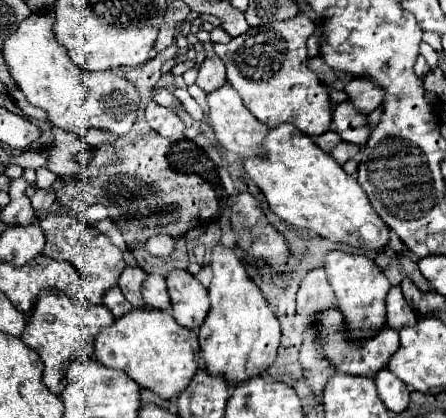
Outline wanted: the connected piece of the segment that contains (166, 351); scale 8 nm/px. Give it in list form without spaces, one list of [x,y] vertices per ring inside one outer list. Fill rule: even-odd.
[[[133,308],[95,338],[95,358],[115,370],[127,372],[139,386],[169,400],[187,386],[199,368],[197,334],[179,326],[169,314],[151,308]]]

